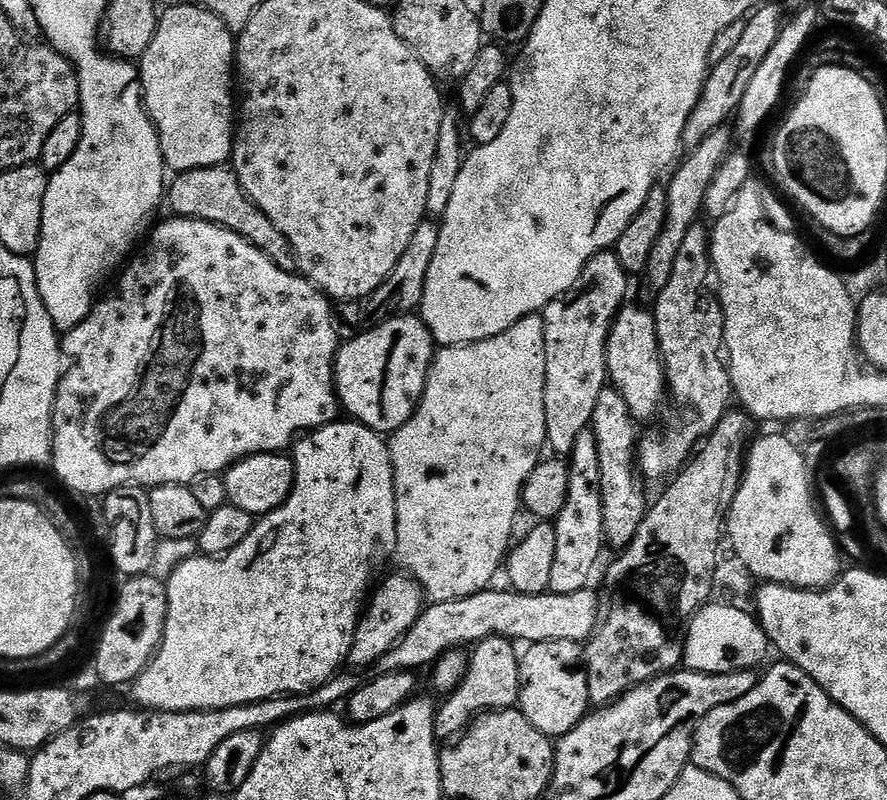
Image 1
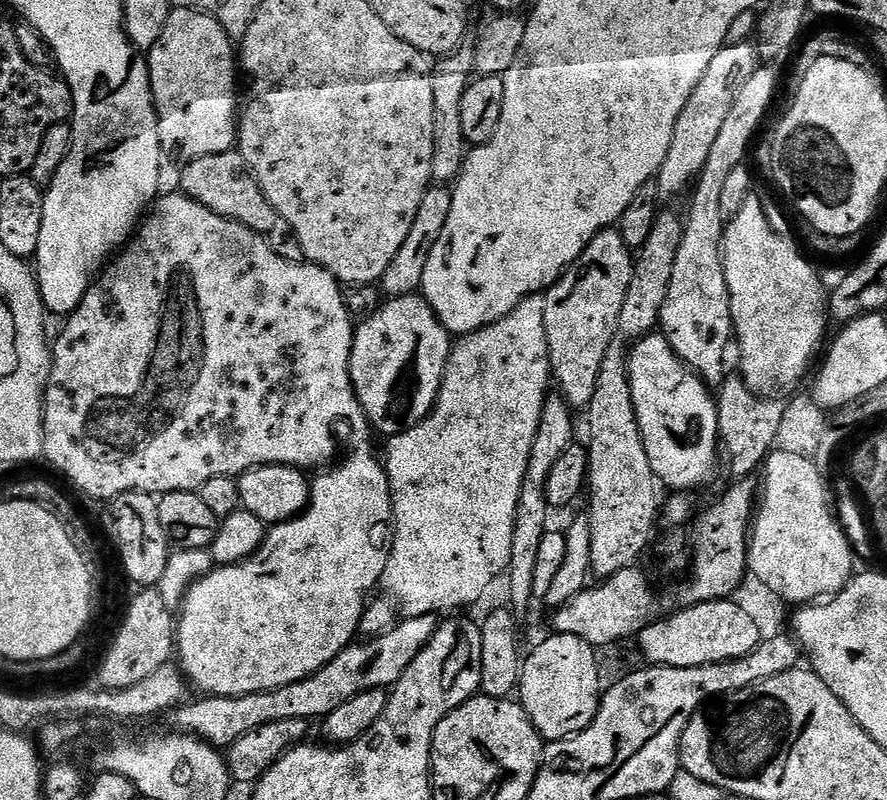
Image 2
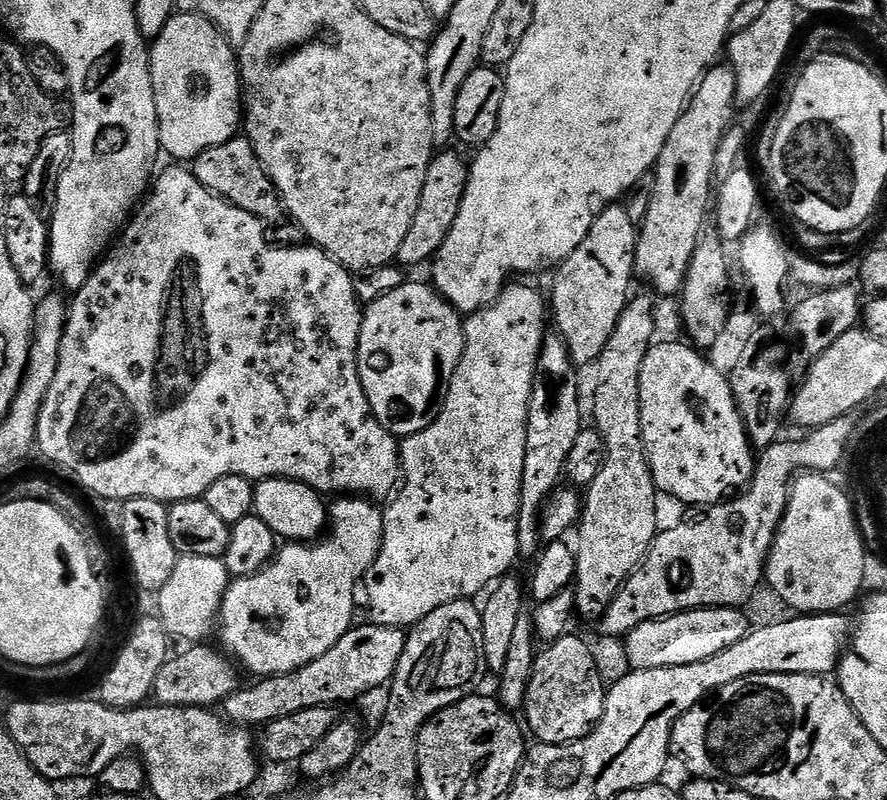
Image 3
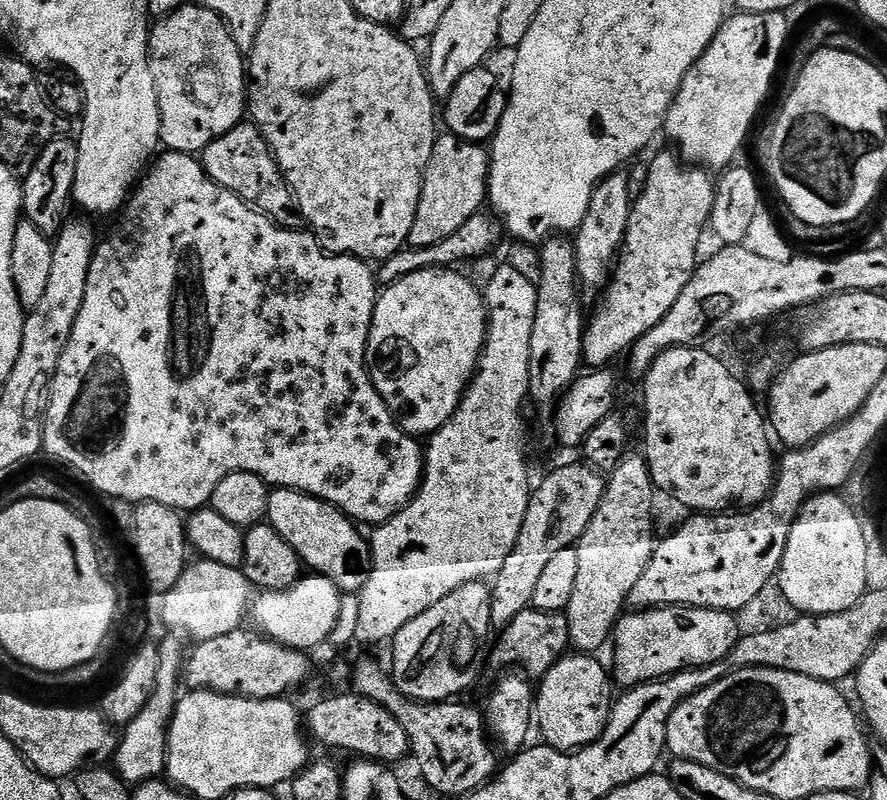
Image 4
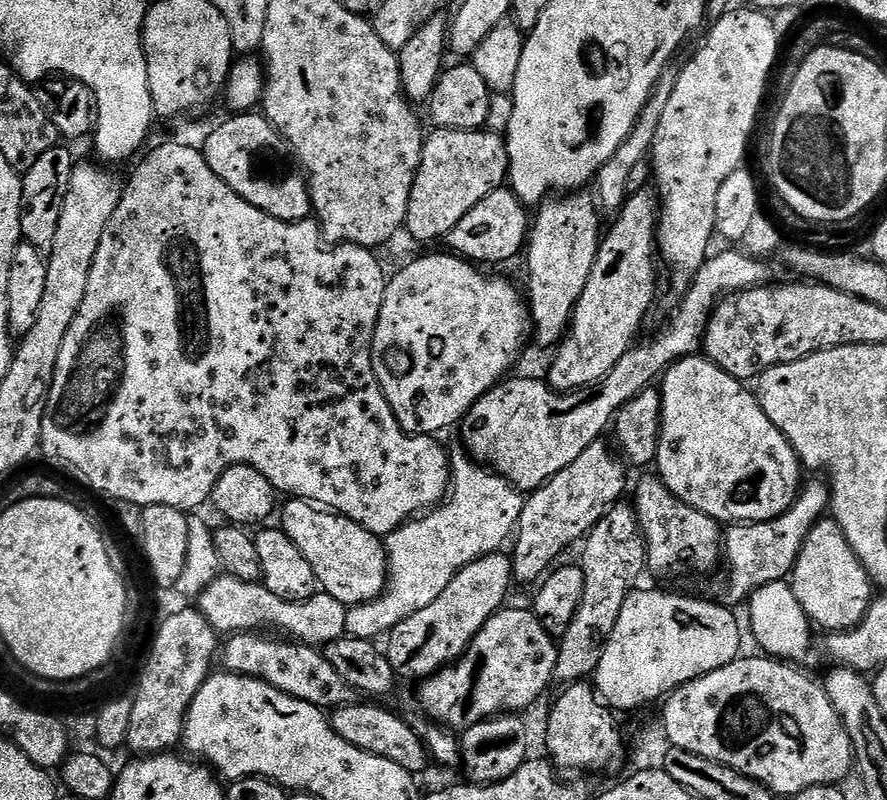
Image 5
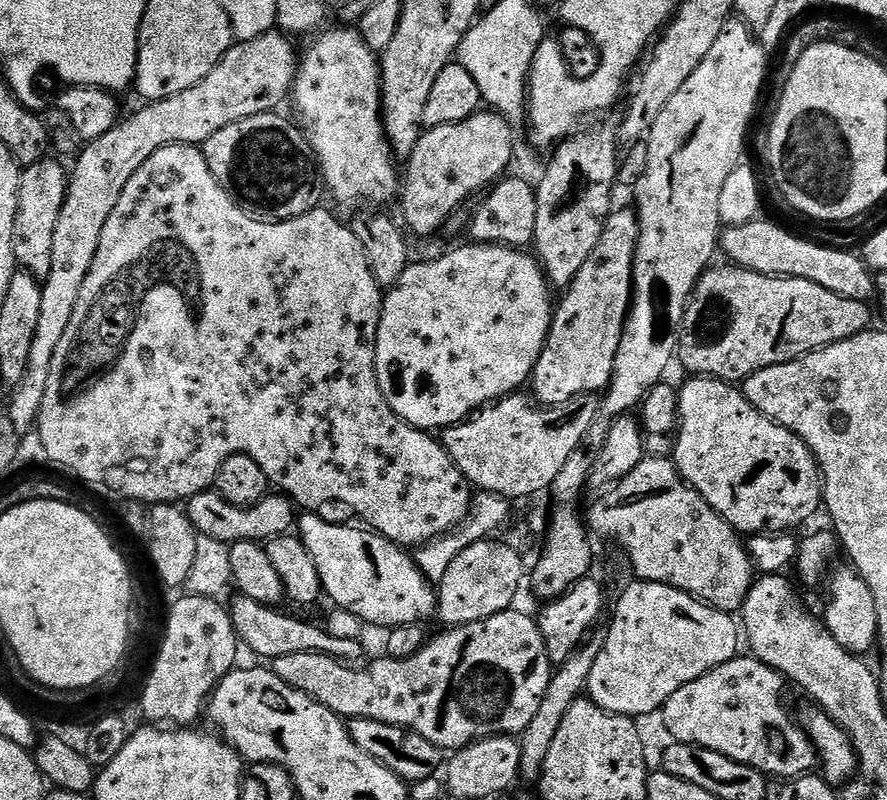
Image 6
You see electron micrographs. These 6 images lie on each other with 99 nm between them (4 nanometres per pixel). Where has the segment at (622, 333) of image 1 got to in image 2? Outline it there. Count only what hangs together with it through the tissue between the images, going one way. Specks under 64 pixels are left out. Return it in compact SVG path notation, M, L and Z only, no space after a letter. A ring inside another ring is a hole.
M662 334L644 336L632 346L628 353L628 377L634 398L634 414L646 446L646 458L650 458L657 481L665 489L673 488L671 491L676 494L692 494L695 488L706 487L715 478L716 467L722 464L718 410L713 389L678 358Z

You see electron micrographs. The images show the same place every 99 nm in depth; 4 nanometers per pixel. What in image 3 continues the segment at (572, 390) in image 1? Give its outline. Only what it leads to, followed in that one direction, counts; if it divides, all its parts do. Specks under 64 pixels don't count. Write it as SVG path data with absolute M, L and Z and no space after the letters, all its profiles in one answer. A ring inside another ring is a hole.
M617 202L611 204L606 210L599 212L594 218L594 226L590 226L590 234L586 234L586 238L582 238L582 246L578 246L578 250L574 250L574 254L570 254L570 258L566 258L555 269L556 281L552 284L552 300L550 296L550 316L556 319L555 331L564 339L568 352L572 355L572 361L578 366L595 365L596 359L602 354L602 350L606 350L606 342L610 342L610 334L614 334L614 326L618 326L618 318L622 318L622 310L628 305L630 293L633 291L632 280L636 276L636 238L638 235L638 224L631 220L630 215L623 203Z

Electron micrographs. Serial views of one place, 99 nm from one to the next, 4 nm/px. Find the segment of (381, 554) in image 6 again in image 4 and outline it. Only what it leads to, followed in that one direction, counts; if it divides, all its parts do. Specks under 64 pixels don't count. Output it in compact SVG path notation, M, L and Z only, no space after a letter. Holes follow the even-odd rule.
M272 488L268 493L266 520L274 530L278 530L278 534L282 534L282 538L286 538L286 542L290 542L290 546L294 546L305 569L311 570L317 576L326 577L341 593L358 594L364 589L364 584L372 573L372 550L369 541L359 532L361 529L334 505L293 488Z

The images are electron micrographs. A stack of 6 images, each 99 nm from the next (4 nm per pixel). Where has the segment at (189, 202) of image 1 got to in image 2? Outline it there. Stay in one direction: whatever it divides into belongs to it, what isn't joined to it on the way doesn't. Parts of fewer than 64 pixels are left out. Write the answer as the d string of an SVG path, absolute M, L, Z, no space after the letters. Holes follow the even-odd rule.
M238 150L223 152L222 154L206 154L206 158L187 161L180 172L179 191L190 197L194 202L206 206L206 210L214 210L227 220L238 222L250 230L254 230L268 241L276 253L286 262L301 262L304 260L304 251L298 238L290 230L290 226L270 206L266 194L258 186L254 174L248 169L246 158Z

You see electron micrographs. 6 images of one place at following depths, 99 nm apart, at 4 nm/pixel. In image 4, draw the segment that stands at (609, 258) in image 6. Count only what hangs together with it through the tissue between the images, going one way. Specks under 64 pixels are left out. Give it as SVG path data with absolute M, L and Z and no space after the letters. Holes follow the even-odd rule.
M675 151L660 152L646 164L649 177L642 196L633 203L630 222L626 226L626 238L620 247L620 255L606 291L604 301L596 313L591 313L584 330L583 363L589 369L600 370L611 362L615 356L629 351L647 332L655 332L660 323L670 314L674 302L682 295L682 290L692 281L697 270L696 251L700 248L700 239L704 228L709 227L714 202L716 201L717 181L711 180L709 173L699 166L689 166L681 160Z

